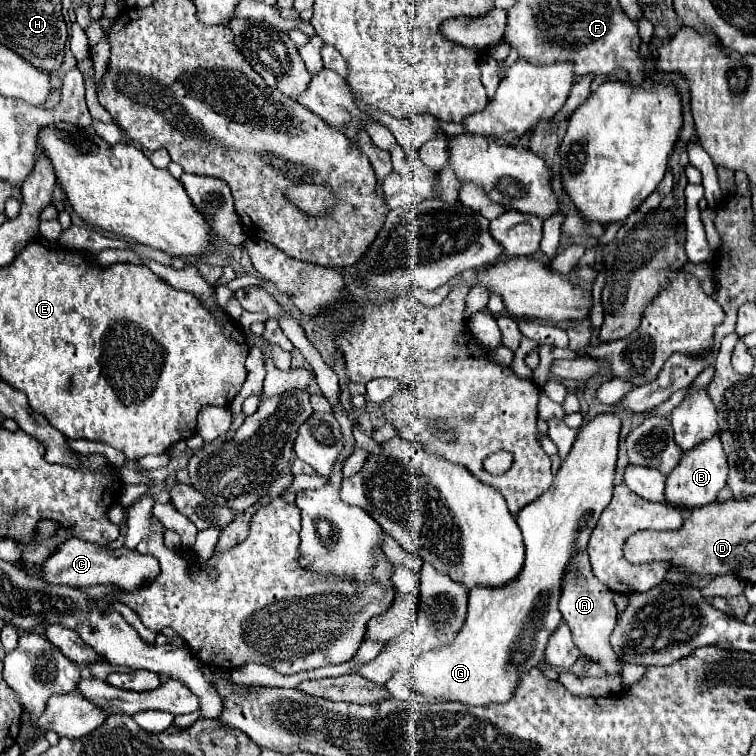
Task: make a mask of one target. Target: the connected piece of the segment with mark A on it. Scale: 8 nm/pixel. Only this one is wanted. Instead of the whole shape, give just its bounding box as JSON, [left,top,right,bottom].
[559,552,625,676]

